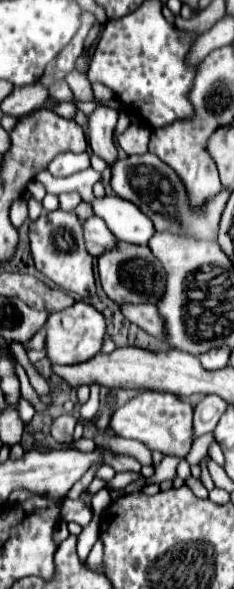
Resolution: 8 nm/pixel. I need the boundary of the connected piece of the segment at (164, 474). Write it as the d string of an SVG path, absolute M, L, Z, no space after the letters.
M165 455L153 476L147 479L145 485L160 484L165 480L172 480L176 476L176 469L180 462L179 457Z

